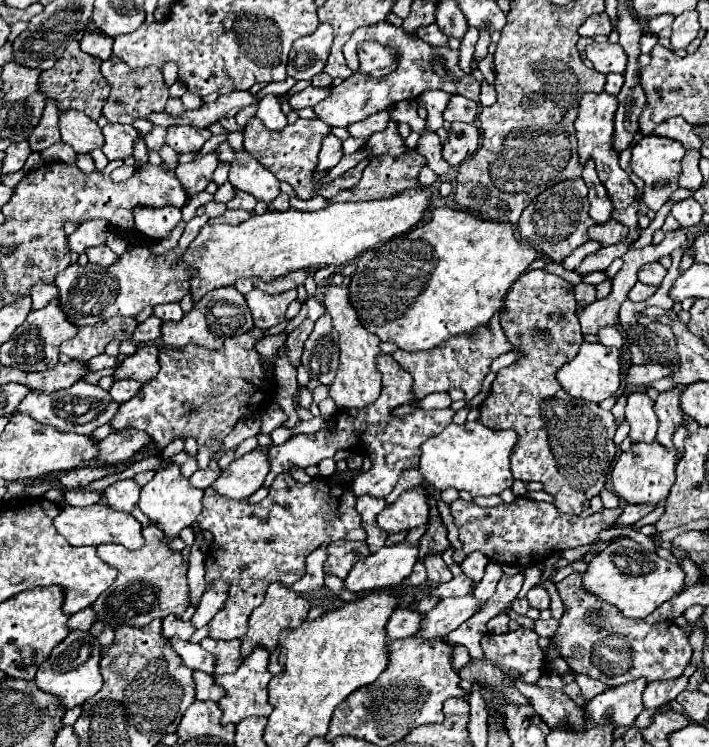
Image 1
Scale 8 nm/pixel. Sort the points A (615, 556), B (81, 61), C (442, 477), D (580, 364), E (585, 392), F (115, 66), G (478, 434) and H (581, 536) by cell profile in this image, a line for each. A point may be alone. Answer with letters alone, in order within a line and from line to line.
A
B
C G
D E
F
H

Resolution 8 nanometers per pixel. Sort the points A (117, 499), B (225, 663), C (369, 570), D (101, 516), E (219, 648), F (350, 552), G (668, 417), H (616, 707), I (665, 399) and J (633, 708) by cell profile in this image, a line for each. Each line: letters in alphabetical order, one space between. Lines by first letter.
A
B E
C
D
F
G I
H J

